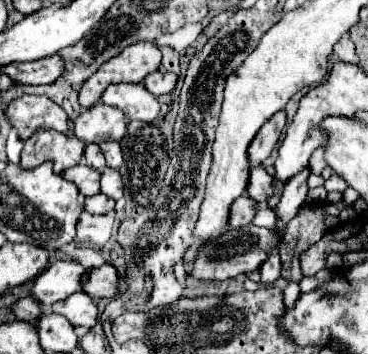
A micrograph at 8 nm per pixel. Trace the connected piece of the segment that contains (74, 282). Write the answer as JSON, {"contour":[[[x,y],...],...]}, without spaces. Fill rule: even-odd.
{"contour":[[[56,261],[34,279],[32,293],[40,305],[50,307],[56,301],[68,299],[72,293],[84,289],[90,269],[78,261]]]}

